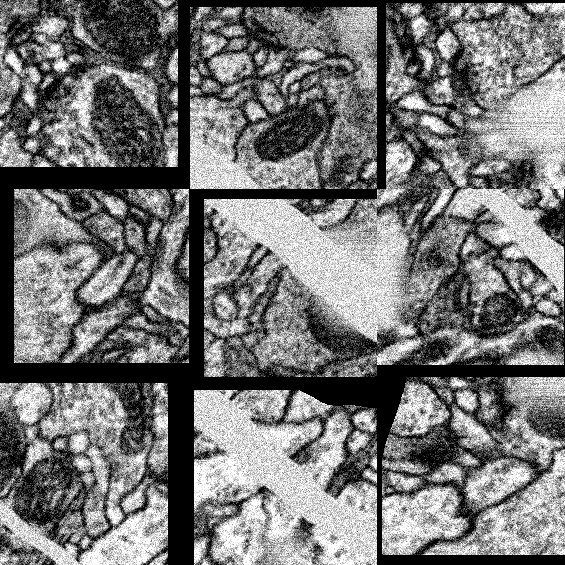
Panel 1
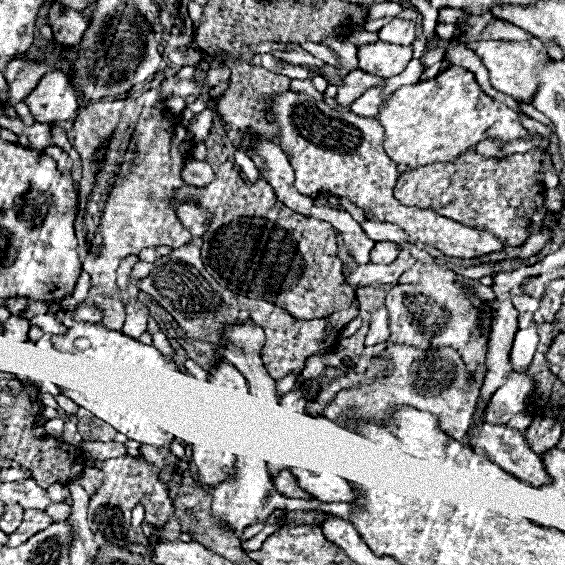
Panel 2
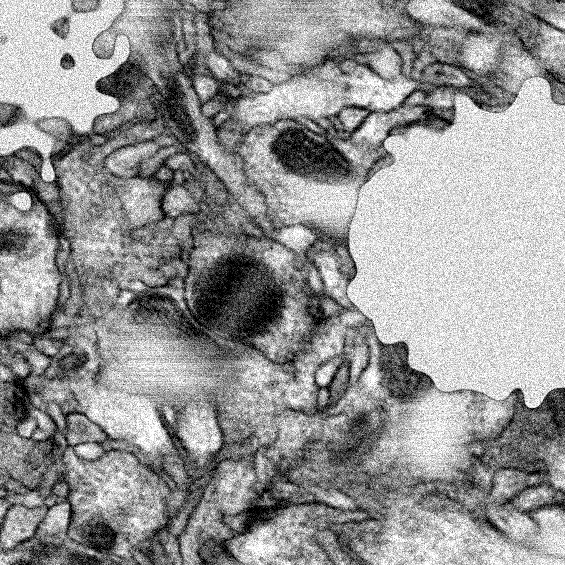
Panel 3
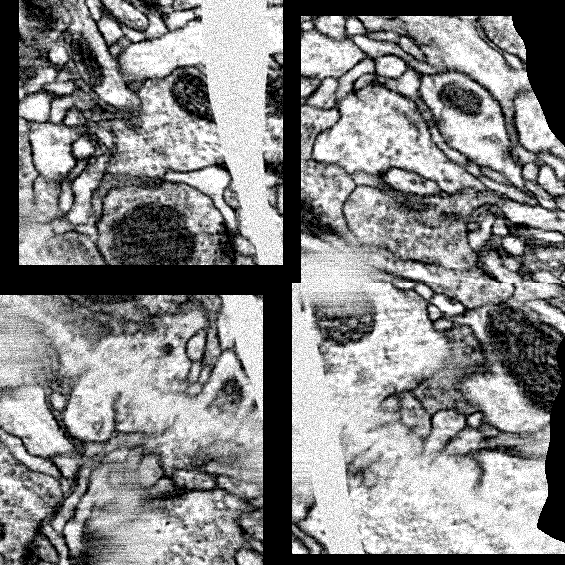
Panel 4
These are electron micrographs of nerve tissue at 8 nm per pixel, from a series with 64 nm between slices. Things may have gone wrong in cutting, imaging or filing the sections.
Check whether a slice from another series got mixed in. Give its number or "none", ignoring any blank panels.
none

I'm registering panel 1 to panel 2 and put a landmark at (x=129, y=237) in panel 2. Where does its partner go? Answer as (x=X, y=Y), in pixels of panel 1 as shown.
(x=100, y=427)

